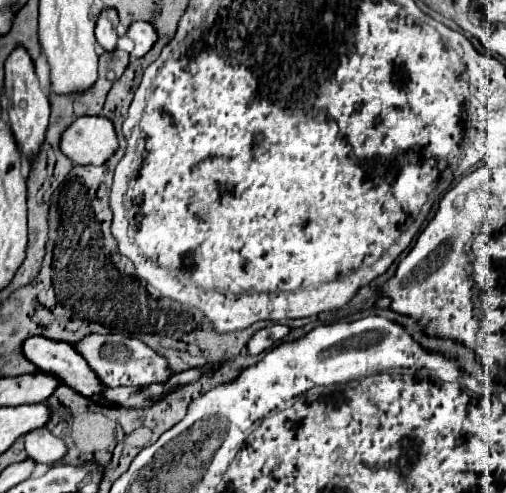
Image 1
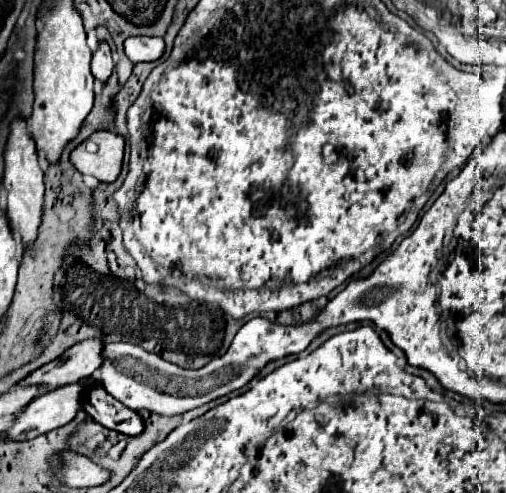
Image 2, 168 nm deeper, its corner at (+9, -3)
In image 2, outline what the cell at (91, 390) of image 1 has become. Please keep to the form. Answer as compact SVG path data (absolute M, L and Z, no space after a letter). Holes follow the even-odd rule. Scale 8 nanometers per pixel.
M89 378L87 386L89 386L89 394L87 400L81 402L81 406L95 422L103 424L105 428L117 430L121 434L129 434L129 436L141 434L143 420L135 410L125 408L111 394L107 394L99 380Z

